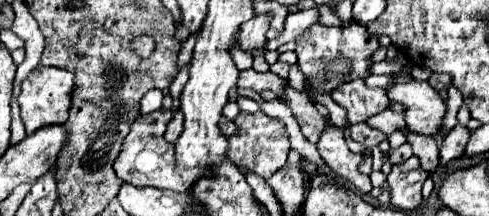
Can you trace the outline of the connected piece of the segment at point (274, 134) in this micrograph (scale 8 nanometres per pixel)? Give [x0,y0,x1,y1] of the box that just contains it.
[229,112,289,180]

